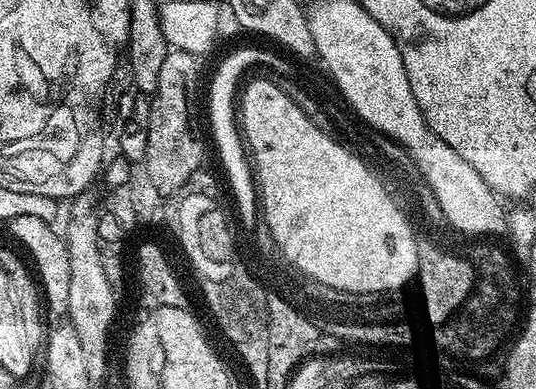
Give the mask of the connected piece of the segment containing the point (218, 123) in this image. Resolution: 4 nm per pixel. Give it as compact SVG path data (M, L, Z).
M244 47L230 52L219 63L212 77L210 89L208 91L208 117L210 119L210 127L212 129L212 135L216 143L218 155L222 161L232 189L230 191L232 199L240 199L240 205L242 205L241 208L244 217L240 223L250 223L250 221L252 221L252 191L250 191L248 175L246 175L246 169L244 169L244 163L242 163L240 147L238 147L238 141L236 141L236 133L234 133L235 127L232 127L232 120L234 117L230 117L230 112L236 108L238 90L243 80L242 75L246 70L258 63L267 63L270 68L275 70L274 73L277 76L291 76L293 74L291 65L284 58L264 49Z

